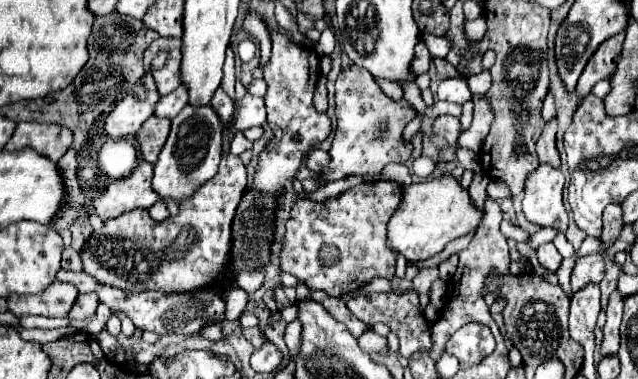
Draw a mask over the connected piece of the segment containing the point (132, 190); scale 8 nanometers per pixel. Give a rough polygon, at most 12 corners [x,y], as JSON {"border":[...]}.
{"border":[[141,160],[127,178],[111,182],[93,200],[109,220],[159,200],[151,188],[153,164]]}

